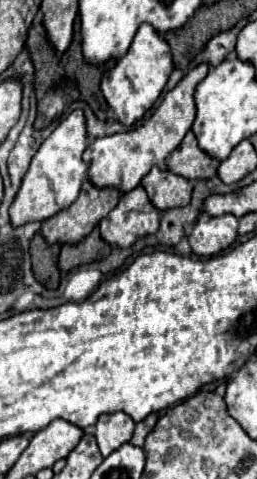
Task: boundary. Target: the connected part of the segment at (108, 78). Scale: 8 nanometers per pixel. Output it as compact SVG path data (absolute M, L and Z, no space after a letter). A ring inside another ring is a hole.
M143 23L139 27L129 51L117 61L115 67L111 67L103 73L101 91L107 99L107 103L111 105L111 109L115 111L117 119L123 125L133 125L153 107L157 97L163 93L171 71L173 71L173 61L171 61L169 43L161 37L161 33L153 25Z

